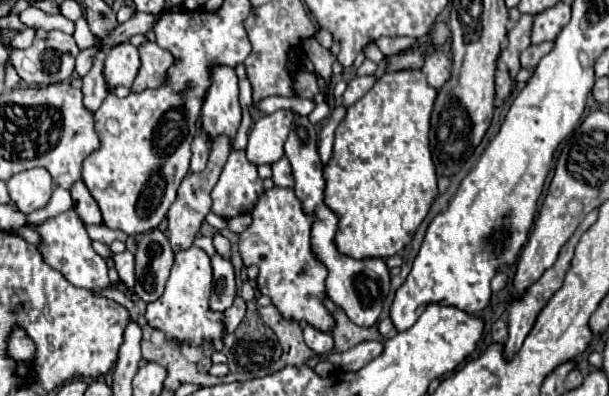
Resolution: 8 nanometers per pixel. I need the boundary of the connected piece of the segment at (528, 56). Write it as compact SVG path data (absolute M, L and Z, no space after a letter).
M546 41L546 43L540 43L540 45L530 45L522 55L520 55L520 61L522 61L522 67L536 67L542 59L542 55L548 55L550 53L550 47L554 47L554 41Z

